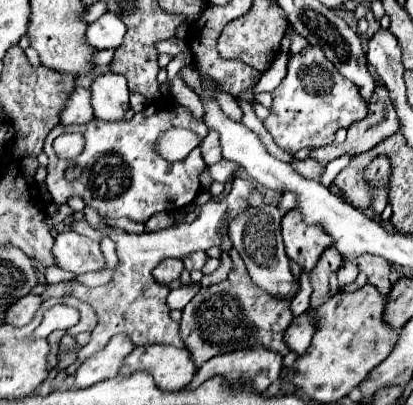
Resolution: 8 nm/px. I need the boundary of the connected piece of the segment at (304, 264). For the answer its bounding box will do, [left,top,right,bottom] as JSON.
[281,209,333,271]

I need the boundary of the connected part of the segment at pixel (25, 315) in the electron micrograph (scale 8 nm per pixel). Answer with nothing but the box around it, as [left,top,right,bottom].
[7,293,43,327]

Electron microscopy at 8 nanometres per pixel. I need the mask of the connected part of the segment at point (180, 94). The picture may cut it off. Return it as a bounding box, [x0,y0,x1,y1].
[171,77,203,119]

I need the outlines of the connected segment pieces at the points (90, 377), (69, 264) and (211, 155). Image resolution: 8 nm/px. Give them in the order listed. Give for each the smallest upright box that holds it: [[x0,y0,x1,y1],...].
[[75,333,135,389],[53,231,105,275],[201,131,223,165]]

